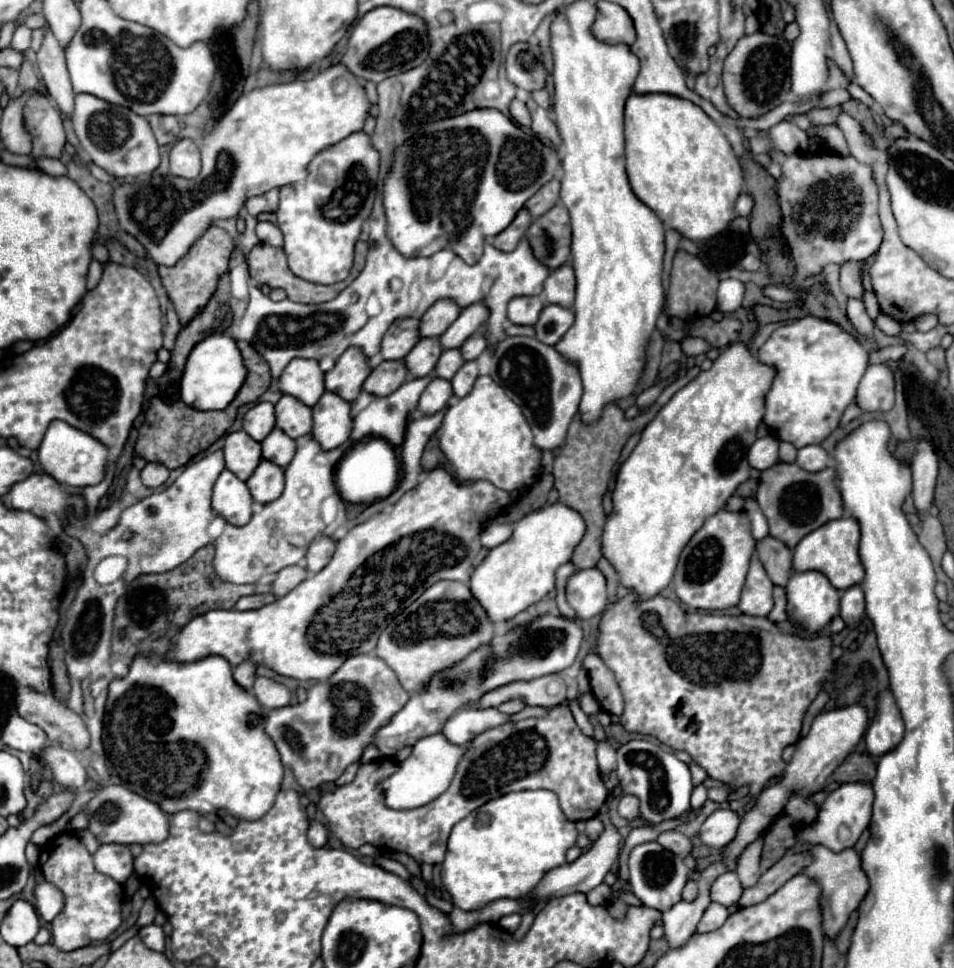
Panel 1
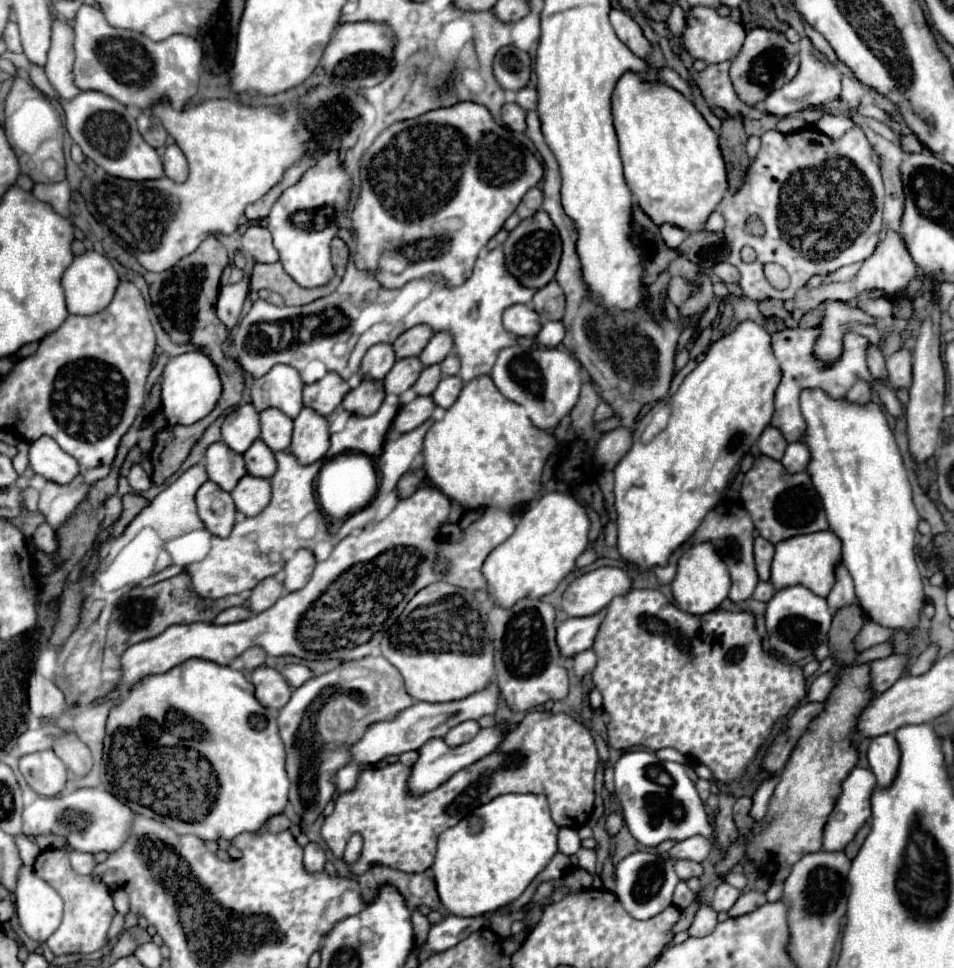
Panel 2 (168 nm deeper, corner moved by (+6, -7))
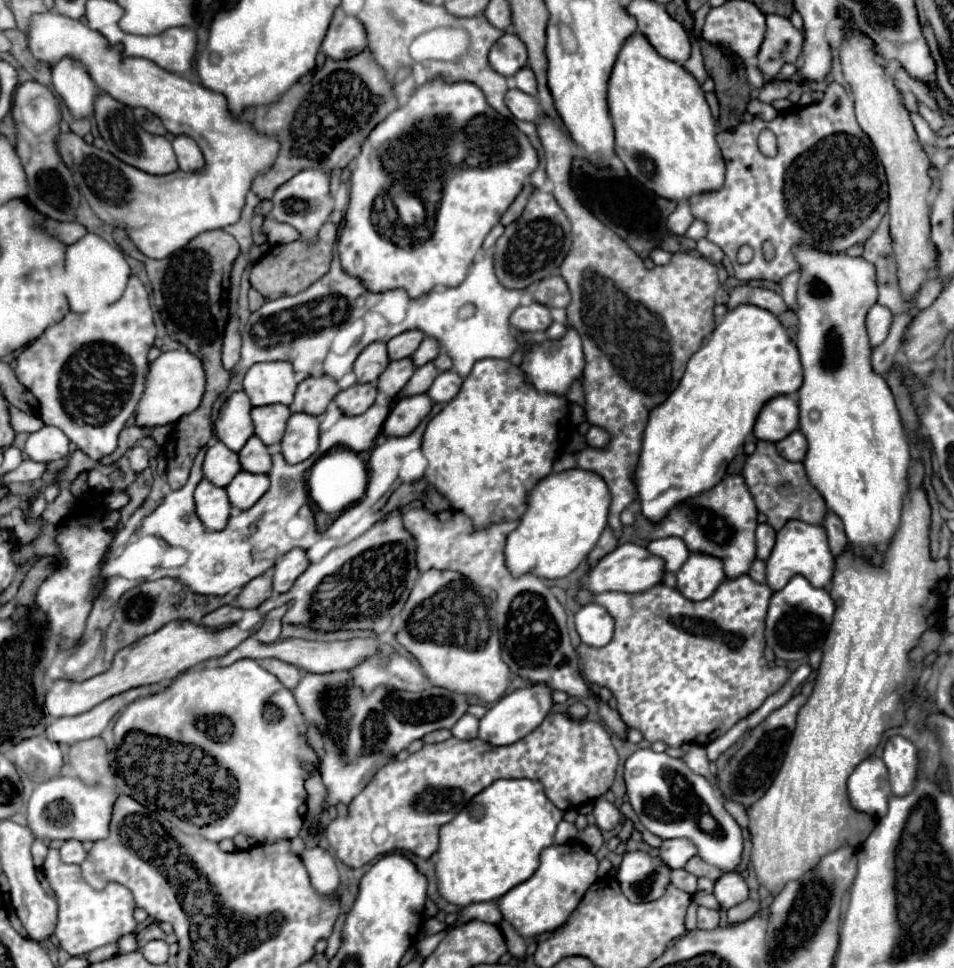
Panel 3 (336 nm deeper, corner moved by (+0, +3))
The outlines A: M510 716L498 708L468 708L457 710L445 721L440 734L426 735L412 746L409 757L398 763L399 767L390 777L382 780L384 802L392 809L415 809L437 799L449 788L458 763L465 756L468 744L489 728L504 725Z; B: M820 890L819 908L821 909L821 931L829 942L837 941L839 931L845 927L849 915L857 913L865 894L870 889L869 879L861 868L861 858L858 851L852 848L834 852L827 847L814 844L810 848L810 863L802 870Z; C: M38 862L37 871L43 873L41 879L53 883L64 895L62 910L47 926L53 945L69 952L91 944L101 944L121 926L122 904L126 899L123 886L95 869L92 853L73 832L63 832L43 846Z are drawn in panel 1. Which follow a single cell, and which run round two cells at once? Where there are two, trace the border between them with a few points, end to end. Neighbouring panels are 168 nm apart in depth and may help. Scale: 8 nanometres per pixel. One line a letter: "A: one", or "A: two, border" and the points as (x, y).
A: two, border (442, 732), (451, 742), (466, 746)
B: one
C: one

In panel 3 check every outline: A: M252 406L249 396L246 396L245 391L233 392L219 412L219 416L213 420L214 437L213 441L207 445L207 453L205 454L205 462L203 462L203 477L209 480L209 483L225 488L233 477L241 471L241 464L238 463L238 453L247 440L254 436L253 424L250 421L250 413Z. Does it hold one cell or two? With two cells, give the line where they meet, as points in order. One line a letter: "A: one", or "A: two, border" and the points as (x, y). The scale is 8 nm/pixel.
A: two, border (213, 440), (219, 439), (230, 450), (237, 453)

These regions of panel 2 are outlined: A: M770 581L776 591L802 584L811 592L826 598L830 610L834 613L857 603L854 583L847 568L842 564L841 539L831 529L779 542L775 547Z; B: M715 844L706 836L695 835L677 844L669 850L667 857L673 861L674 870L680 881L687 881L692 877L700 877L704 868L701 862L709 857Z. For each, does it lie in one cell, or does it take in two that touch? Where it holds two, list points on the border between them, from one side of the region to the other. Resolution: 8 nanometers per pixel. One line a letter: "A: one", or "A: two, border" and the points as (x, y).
A: two, border (841, 564), (836, 567), (835, 581), (826, 597)
B: two, border (673, 861), (676, 858), (686, 858), (700, 863)

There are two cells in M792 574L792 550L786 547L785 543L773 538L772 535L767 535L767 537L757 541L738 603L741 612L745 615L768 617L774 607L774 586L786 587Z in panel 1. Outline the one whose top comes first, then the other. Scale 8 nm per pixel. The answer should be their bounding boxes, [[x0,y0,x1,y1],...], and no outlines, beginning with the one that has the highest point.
[[755,535,793,587],[738,551,774,617]]

